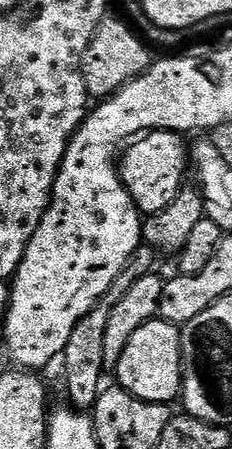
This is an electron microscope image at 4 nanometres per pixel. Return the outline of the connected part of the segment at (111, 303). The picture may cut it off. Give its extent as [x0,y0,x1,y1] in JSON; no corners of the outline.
[61,244,157,412]

